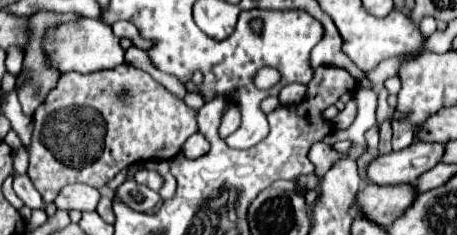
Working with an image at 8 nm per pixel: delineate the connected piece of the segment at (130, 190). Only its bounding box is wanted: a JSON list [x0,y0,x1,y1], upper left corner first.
[115,181,161,213]

